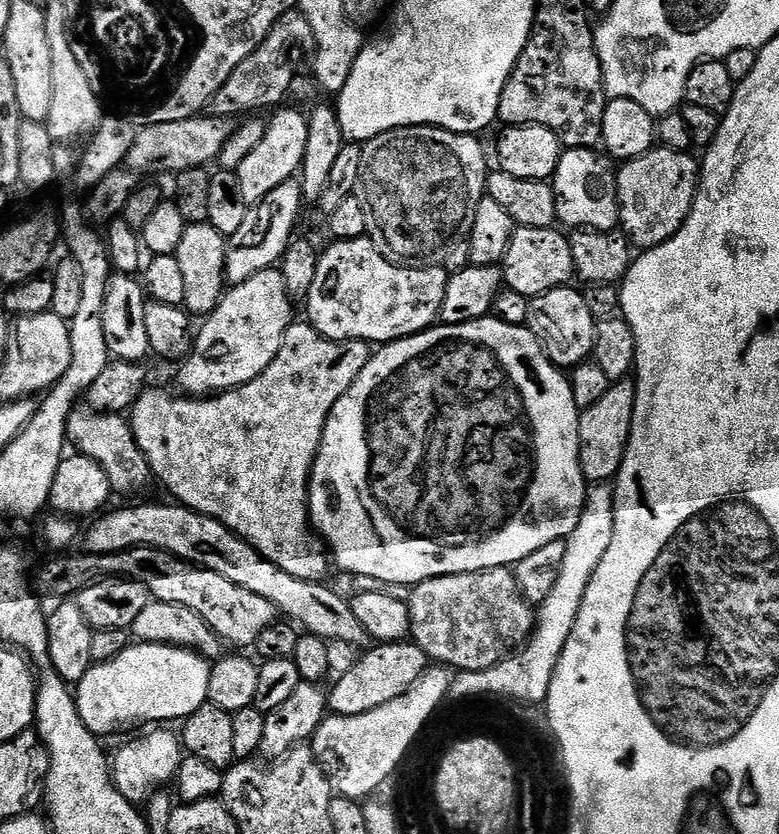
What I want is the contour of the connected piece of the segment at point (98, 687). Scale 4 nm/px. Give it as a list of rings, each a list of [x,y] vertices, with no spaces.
[[[133,643],[126,650],[122,650],[122,654],[118,654],[118,658],[114,658],[110,662],[102,662],[101,664],[93,664],[92,669],[86,674],[86,678],[82,678],[82,682],[75,685],[74,695],[76,705],[78,706],[78,714],[82,718],[82,722],[86,724],[97,738],[105,738],[104,736],[112,736],[115,732],[120,732],[123,728],[132,728],[135,724],[152,724],[148,726],[156,726],[159,720],[177,720],[183,721],[190,714],[194,714],[194,710],[198,710],[198,706],[208,703],[208,687],[210,686],[210,664],[204,657],[197,652],[191,652],[189,648],[175,648],[169,644],[141,644]]]

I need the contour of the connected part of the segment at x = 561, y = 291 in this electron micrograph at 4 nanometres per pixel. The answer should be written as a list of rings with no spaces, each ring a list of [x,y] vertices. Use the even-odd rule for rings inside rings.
[[[565,286],[531,297],[526,324],[538,337],[552,363],[561,370],[571,370],[592,356],[597,323],[596,317],[590,314],[590,306],[586,306],[583,291],[575,292],[572,286]]]

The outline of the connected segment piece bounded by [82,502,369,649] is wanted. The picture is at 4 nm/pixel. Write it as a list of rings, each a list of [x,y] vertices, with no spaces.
[[[179,502],[168,503],[172,504],[140,504],[137,508],[120,508],[117,512],[105,511],[89,523],[93,524],[85,536],[83,533],[83,551],[114,554],[131,548],[157,548],[185,560],[187,564],[214,570],[214,574],[230,578],[230,582],[259,594],[266,598],[266,602],[274,602],[277,613],[299,626],[307,635],[320,636],[329,642],[341,640],[344,644],[353,644],[360,649],[369,643],[366,630],[362,630],[358,618],[354,618],[351,603],[347,599],[343,600],[334,589],[327,588],[327,583],[286,574],[286,570],[274,566],[274,562],[267,560],[253,544],[246,542],[214,517],[203,516]]]

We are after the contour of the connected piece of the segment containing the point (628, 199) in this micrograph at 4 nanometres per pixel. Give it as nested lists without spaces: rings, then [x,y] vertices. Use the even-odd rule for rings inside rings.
[[[654,146],[646,154],[633,160],[625,160],[619,165],[616,173],[616,189],[620,203],[619,227],[637,249],[656,248],[666,242],[686,222],[700,186],[700,164],[692,157],[691,151],[679,152],[663,146]]]

